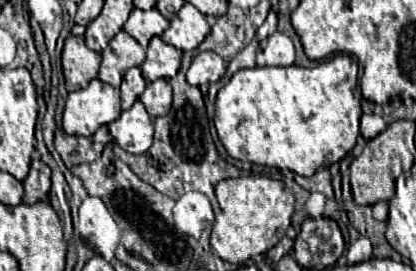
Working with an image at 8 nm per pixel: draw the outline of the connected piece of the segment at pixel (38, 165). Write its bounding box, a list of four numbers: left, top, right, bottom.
[24,160,50,204]

